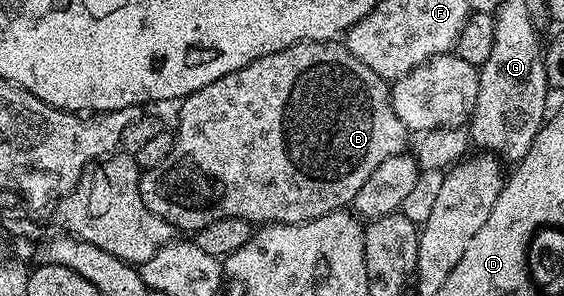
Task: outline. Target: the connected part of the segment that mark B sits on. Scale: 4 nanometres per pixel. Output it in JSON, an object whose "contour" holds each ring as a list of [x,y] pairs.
{"contour":[[[340,40],[331,41],[300,41],[283,51],[275,51],[271,55],[263,55],[247,67],[239,67],[239,71],[231,71],[215,83],[207,83],[199,91],[195,91],[191,99],[184,102],[181,109],[181,137],[174,140],[173,149],[155,167],[144,170],[141,174],[139,191],[147,211],[159,215],[174,230],[185,235],[196,234],[198,229],[205,229],[211,223],[221,221],[225,217],[240,217],[250,223],[276,223],[279,225],[301,225],[316,217],[327,215],[336,209],[344,209],[356,199],[356,193],[363,187],[371,173],[385,159],[397,157],[406,152],[405,136],[407,130],[404,123],[395,115],[390,86],[385,78],[375,75],[367,63],[359,63],[355,55]]]}

